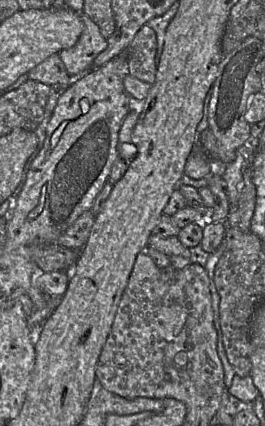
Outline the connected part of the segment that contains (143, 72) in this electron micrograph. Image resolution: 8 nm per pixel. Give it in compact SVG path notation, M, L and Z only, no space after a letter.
M144 24L126 49L128 74L152 85L156 78L155 54L157 39L155 31Z

